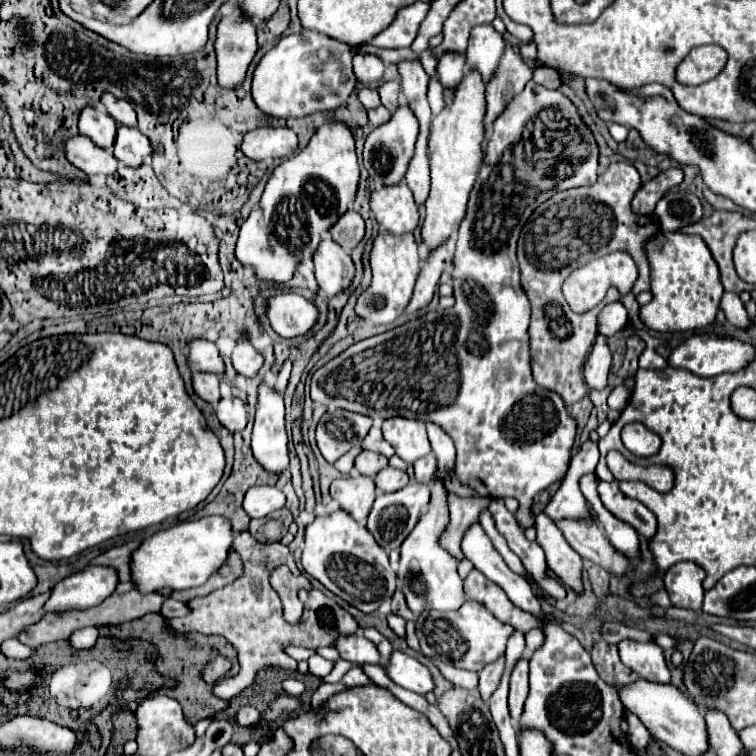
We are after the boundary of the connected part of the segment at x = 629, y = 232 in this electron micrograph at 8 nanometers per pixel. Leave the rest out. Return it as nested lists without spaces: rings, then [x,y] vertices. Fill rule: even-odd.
[[[613,162],[603,174],[599,174],[593,186],[571,188],[557,192],[543,202],[527,220],[519,236],[517,258],[521,266],[521,286],[531,302],[531,368],[539,386],[557,392],[565,406],[581,400],[589,388],[583,380],[581,366],[597,336],[597,314],[609,302],[619,300],[617,288],[611,288],[601,304],[591,312],[575,314],[563,298],[563,280],[593,258],[603,258],[613,252],[629,252],[637,260],[639,278],[633,284],[633,294],[649,290],[649,264],[643,256],[643,244],[655,232],[659,222],[655,216],[635,216],[631,212],[631,200],[641,186],[639,172],[627,162]]]

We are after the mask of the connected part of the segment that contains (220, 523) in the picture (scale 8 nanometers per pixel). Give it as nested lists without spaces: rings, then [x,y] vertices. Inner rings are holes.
[[[205,516],[191,522],[181,522],[173,528],[161,530],[147,538],[137,552],[133,552],[131,578],[137,582],[141,592],[157,592],[159,588],[185,590],[201,586],[229,560],[229,550],[233,548],[235,532],[227,518]]]

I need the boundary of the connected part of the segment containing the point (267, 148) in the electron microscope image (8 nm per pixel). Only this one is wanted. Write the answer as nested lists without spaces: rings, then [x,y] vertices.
[[[263,126],[245,134],[241,150],[251,160],[277,160],[293,154],[297,148],[297,134],[291,128]]]

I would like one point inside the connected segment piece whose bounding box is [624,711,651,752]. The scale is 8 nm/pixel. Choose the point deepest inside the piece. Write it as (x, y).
(639, 736)

